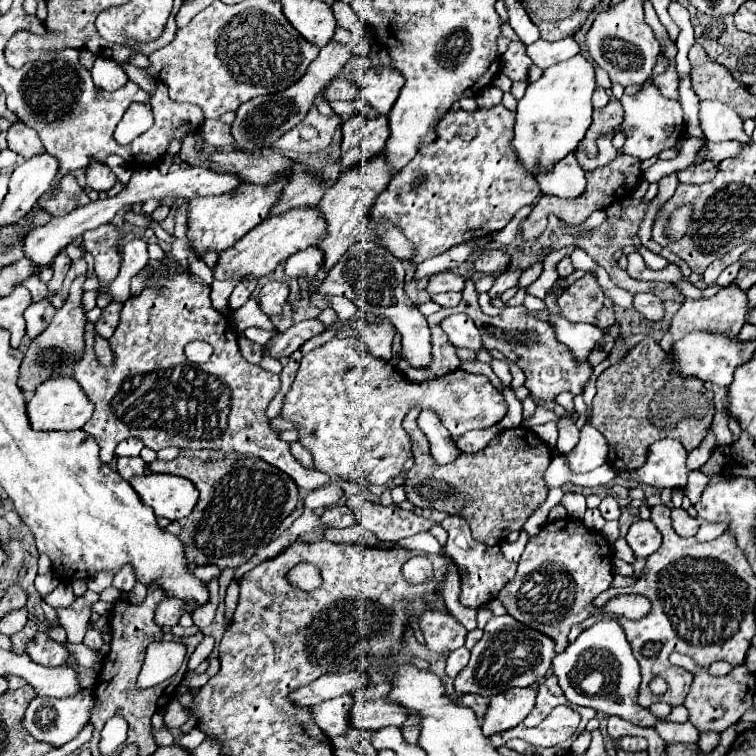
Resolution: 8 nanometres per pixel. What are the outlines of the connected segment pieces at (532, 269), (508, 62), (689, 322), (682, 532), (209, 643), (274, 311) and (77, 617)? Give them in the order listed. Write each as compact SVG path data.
M538 261L538 263L530 265L530 267L520 275L520 279L518 279L518 285L516 285L516 287L520 287L520 289L528 287L532 281L536 281L536 279L538 279L538 275L540 275L540 273L542 273L542 263Z
M510 43L508 51L502 55L502 73L512 81L528 83L528 69L532 61L526 55L524 43Z
M730 283L730 285L722 287L714 297L708 297L708 299L686 299L682 303L682 307L678 309L678 313L674 315L670 329L662 337L660 347L664 351L670 351L674 341L678 341L680 337L684 337L686 333L696 331L696 329L712 329L712 331L724 331L728 335L738 335L740 329L746 323L746 317L748 317L748 297L746 297L746 293L742 289L738 289L734 283Z
M672 509L672 527L680 537L694 537L698 533L698 519L690 517L684 509Z
M204 636L203 640L197 645L195 651L189 658L188 670L196 669L206 660L215 646L215 639L211 636Z
M270 281L260 289L260 309L266 315L278 315L288 301L290 287L286 281Z
M86 591L68 608L57 608L60 625L65 629L68 641L82 642L88 629L92 605L98 601L98 593Z

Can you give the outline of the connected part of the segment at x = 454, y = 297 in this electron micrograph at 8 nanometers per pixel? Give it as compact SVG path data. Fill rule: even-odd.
M442 293L442 295L434 295L432 301L442 305L442 307L456 307L462 299L462 293Z

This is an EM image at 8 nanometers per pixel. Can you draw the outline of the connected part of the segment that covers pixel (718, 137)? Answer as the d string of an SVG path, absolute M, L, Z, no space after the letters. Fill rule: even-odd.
M700 101L700 129L708 141L740 141L750 143L752 139L742 129L742 119L736 115L734 109L720 101Z

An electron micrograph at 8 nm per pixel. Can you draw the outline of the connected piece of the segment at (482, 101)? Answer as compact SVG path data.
M488 87L488 91L482 91L478 97L478 107L484 107L484 109L490 109L494 105L498 105L502 101L502 91L498 87Z

